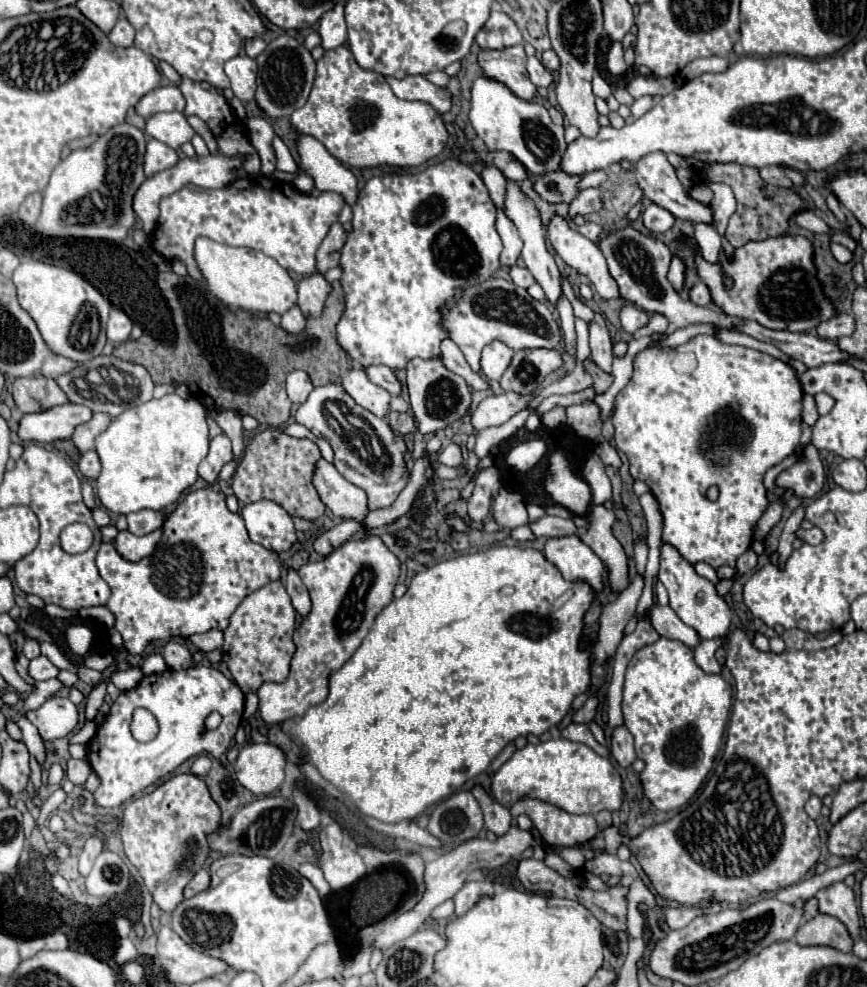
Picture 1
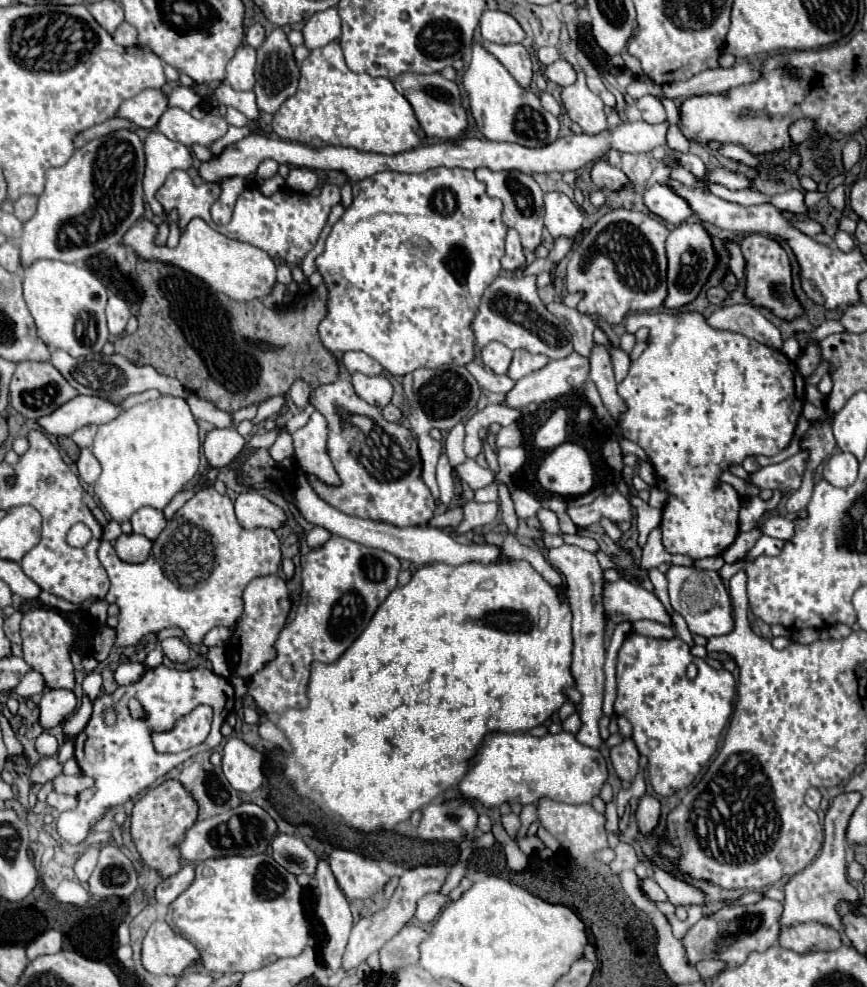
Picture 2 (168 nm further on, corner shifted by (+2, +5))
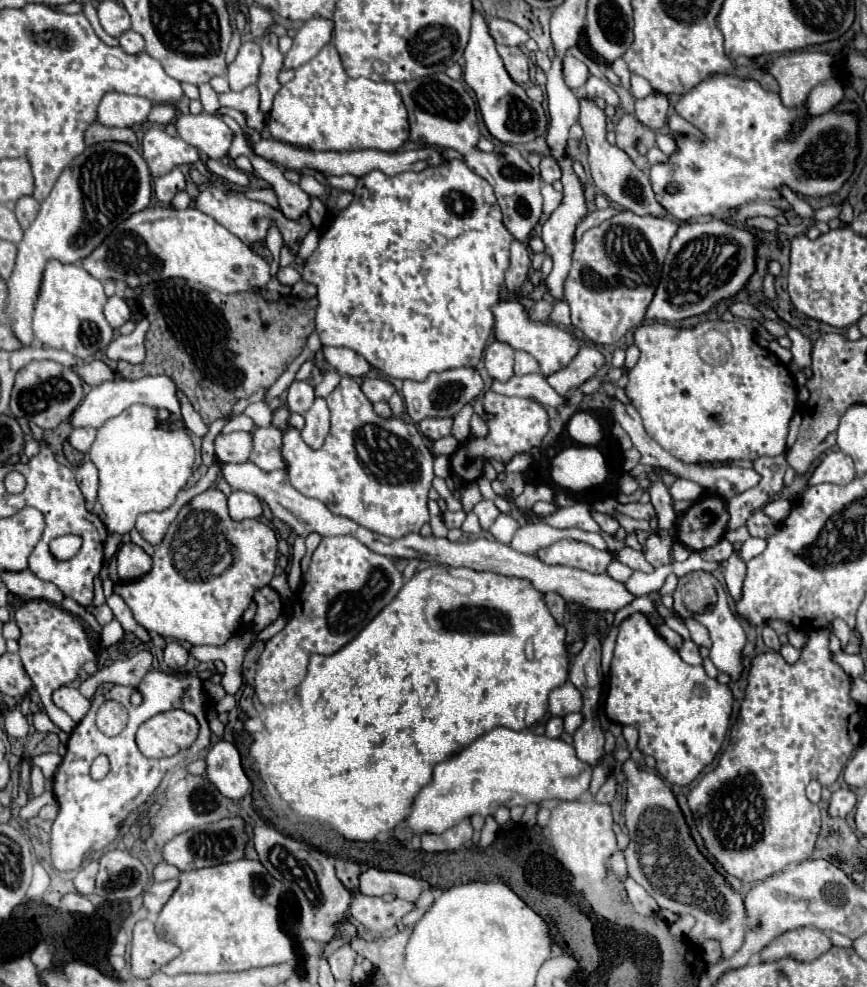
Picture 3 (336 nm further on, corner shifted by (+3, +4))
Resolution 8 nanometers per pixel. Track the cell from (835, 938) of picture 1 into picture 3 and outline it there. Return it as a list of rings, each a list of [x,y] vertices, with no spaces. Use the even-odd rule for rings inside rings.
[[[802,927],[776,937],[768,947],[764,947],[760,957],[762,961],[778,961],[782,957],[790,957],[790,959],[808,963],[824,955],[830,947],[832,947],[832,941],[824,931]]]

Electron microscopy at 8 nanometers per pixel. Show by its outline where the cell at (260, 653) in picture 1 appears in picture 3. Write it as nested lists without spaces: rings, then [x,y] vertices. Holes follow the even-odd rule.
[[[262,587],[260,591],[256,591],[254,599],[258,603],[258,611],[254,617],[254,631],[262,631],[280,615],[282,603],[280,603],[280,595],[270,587]]]

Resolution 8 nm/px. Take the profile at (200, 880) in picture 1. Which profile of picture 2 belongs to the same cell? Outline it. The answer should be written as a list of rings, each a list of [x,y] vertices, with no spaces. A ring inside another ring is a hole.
[[[185,864],[185,866],[181,868],[181,872],[177,872],[175,876],[171,876],[171,878],[167,878],[167,880],[163,880],[163,882],[157,886],[157,890],[155,890],[157,902],[159,902],[159,904],[165,904],[165,906],[171,904],[181,892],[185,892],[185,890],[191,886],[193,878],[195,878],[195,868],[193,868],[191,864]]]

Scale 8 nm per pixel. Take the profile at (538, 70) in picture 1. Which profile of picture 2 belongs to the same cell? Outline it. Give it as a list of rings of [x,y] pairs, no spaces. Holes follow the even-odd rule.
[[[559,58],[557,62],[549,64],[543,72],[543,76],[555,84],[559,84],[561,88],[563,86],[569,86],[575,82],[575,74],[573,74],[573,68],[569,66],[569,62],[565,62],[563,58]]]

